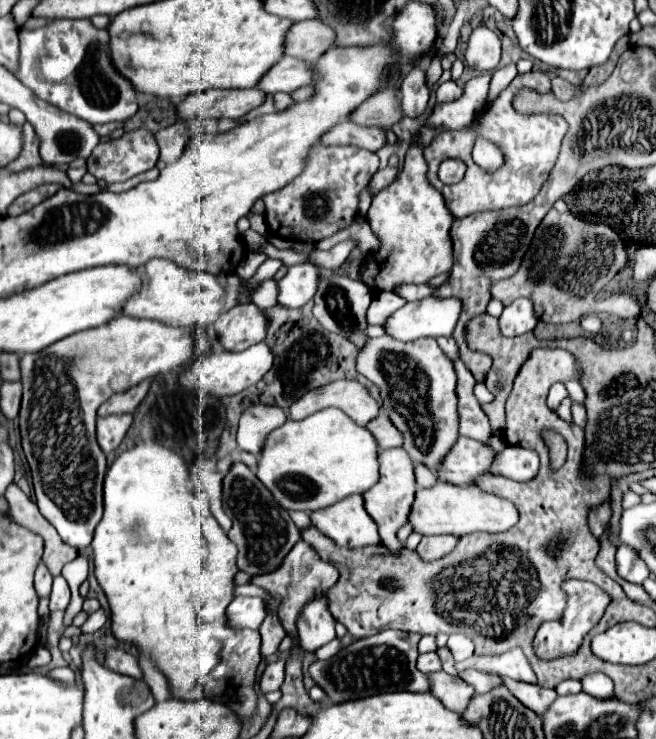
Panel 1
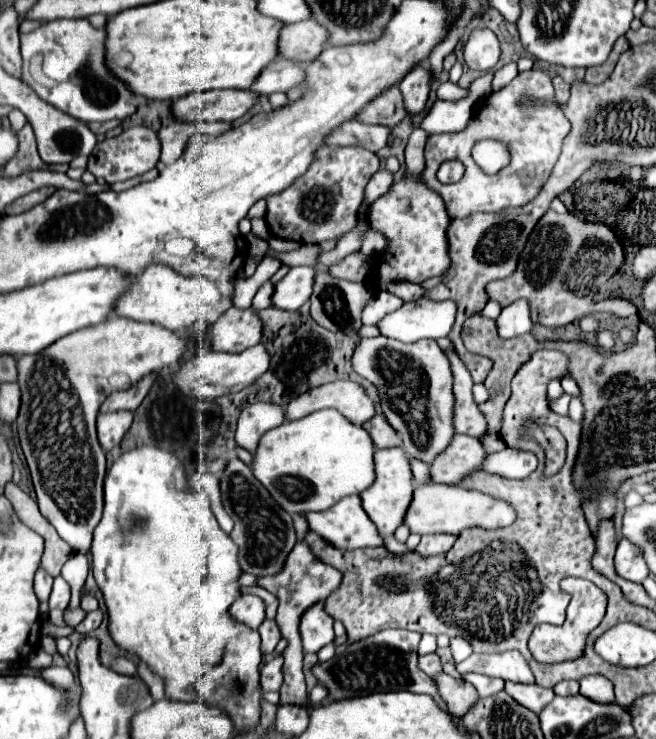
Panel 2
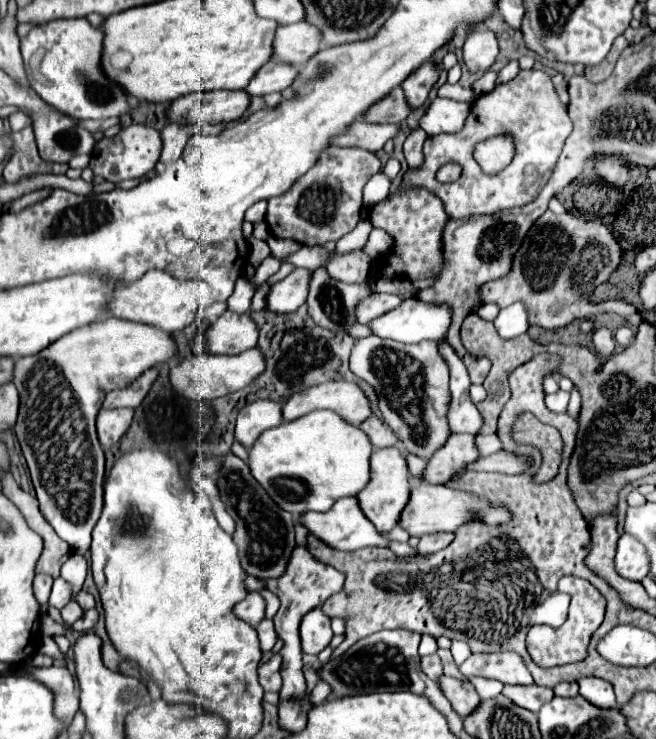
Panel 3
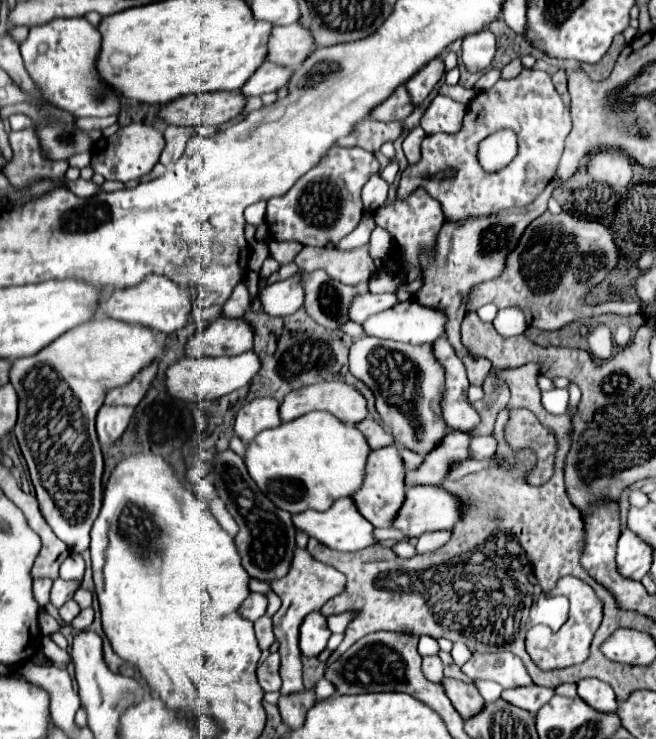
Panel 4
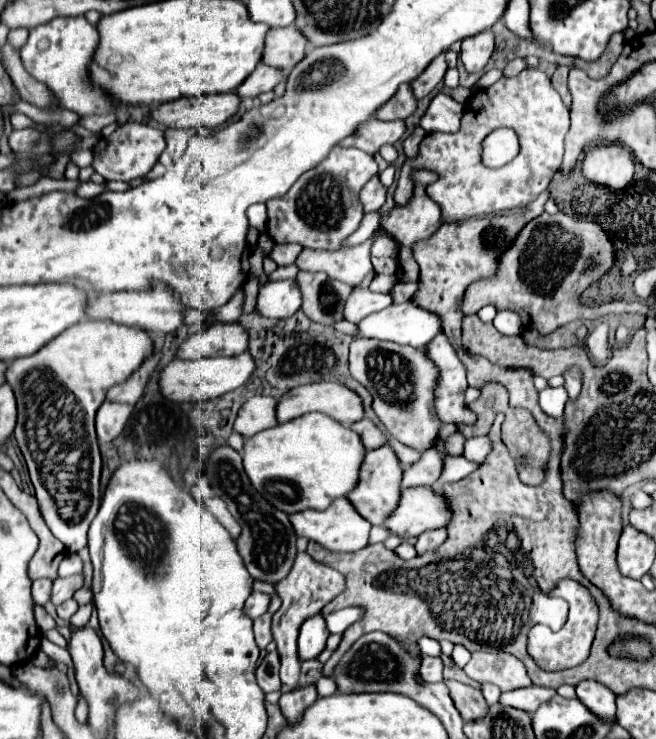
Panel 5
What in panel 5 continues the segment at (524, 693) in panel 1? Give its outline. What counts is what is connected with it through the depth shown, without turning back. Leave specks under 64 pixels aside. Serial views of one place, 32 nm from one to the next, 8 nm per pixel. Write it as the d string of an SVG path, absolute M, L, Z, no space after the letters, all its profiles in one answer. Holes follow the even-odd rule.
M528 686L528 688L504 692L500 696L500 704L510 706L510 708L518 708L524 712L534 712L542 702L548 702L552 696L556 696L556 690L552 690L552 688Z

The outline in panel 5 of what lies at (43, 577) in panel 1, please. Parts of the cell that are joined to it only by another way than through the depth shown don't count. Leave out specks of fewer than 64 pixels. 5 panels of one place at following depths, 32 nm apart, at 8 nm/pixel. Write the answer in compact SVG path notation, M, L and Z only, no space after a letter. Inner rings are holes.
M36 580L32 584L32 600L40 606L44 606L48 600L50 600L50 590L52 590L52 580Z

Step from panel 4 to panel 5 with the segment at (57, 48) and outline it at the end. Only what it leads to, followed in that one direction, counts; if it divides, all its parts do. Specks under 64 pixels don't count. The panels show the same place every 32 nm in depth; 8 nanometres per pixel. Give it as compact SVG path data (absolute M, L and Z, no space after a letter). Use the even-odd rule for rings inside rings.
M84 16L54 18L48 24L30 30L28 42L20 50L22 64L30 76L48 84L48 88L56 94L56 98L66 110L74 110L82 116L106 114L108 110L112 110L114 104L102 90L90 86L90 82L86 80L88 64L98 46L98 38L98 30Z

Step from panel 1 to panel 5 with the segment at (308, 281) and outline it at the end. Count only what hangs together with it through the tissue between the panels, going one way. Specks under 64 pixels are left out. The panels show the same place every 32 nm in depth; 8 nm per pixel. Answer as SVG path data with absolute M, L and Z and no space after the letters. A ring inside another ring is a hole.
M276 280L264 282L258 290L256 312L270 320L290 318L302 304L300 288L294 280Z

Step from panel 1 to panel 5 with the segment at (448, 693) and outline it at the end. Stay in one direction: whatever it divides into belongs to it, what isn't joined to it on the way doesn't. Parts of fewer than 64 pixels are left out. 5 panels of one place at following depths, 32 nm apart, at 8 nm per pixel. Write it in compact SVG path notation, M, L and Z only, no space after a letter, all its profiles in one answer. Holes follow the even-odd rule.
M448 680L446 684L448 684L450 696L452 696L460 716L464 718L464 722L478 720L480 716L484 716L484 712L488 712L488 704L480 690L460 684L460 682L454 682L454 680Z

